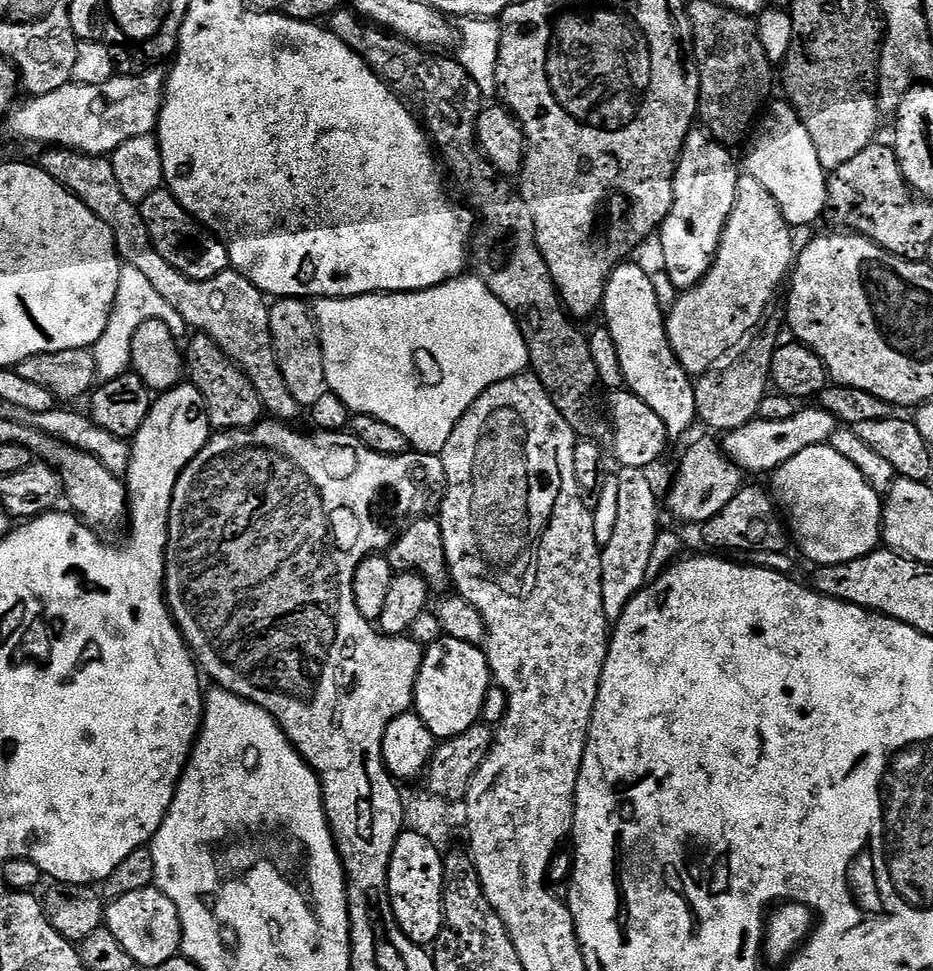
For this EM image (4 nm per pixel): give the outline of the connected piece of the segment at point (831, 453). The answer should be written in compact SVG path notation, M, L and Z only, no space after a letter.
M829 443L810 446L802 450L802 454L794 454L794 458L771 473L770 480L770 495L786 521L791 539L792 536L796 539L797 546L804 551L806 559L813 560L813 565L845 564L877 551L882 540L881 493L876 492L864 476L856 476L856 468Z

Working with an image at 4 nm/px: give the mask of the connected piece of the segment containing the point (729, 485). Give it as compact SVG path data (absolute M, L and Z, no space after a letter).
M696 440L688 448L688 453L680 460L680 470L676 481L668 492L668 508L684 524L702 526L714 514L726 510L730 498L745 487L746 476L739 465L722 451L721 445L712 440Z

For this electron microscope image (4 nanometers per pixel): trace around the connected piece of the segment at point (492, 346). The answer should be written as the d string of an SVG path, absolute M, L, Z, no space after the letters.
M465 274L455 280L447 280L433 288L421 292L389 292L374 296L345 296L343 298L320 298L315 301L314 315L316 326L320 329L320 345L324 355L324 383L347 406L349 413L361 416L373 416L386 426L394 426L398 434L407 438L409 445L417 452L429 454L443 453L446 442L454 430L454 426L470 410L470 406L484 391L498 382L519 376L529 367L528 347L522 338L522 330L518 322L502 306L502 302L484 284L484 281L472 274Z

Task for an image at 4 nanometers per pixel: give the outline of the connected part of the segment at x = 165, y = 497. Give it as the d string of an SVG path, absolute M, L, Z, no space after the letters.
M181 382L163 393L153 403L130 444L132 458L128 461L126 487L131 515L149 516L160 534L167 533L166 513L176 485L178 469L182 461L187 462L195 458L207 446L209 439L208 407L204 405L204 399L198 389L191 382Z

